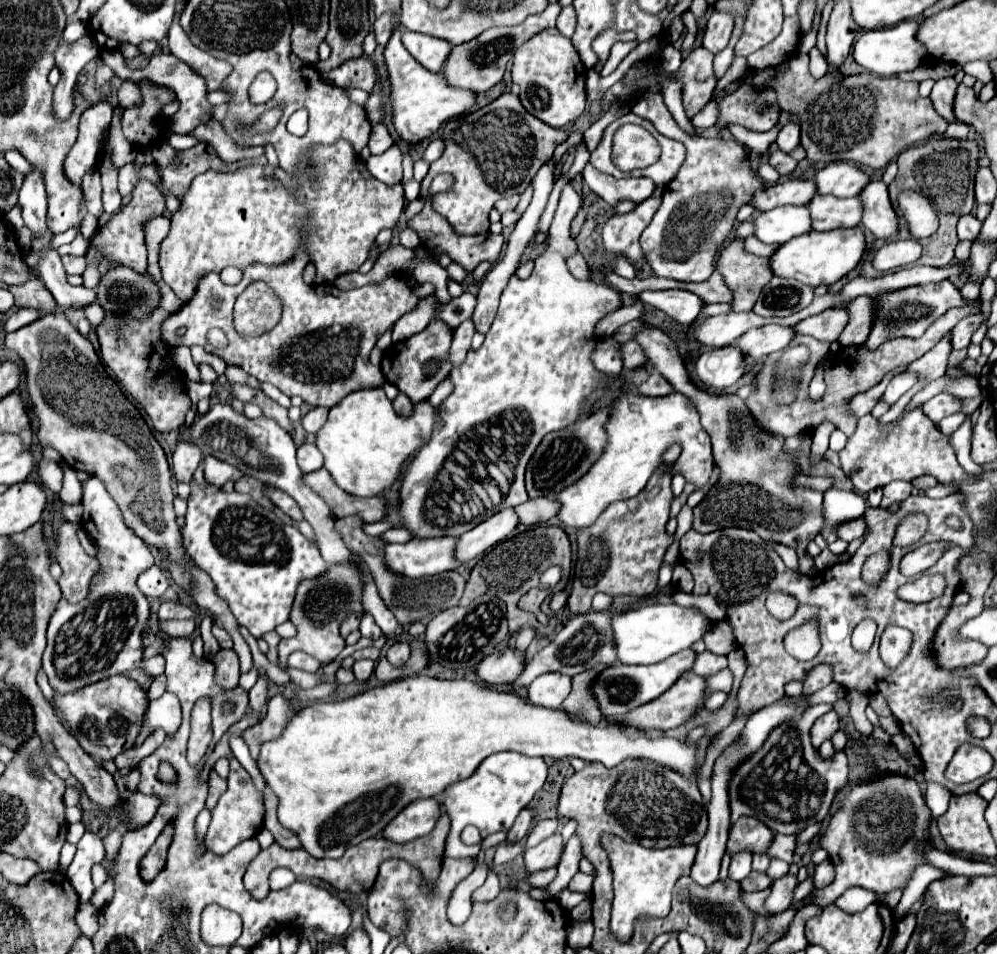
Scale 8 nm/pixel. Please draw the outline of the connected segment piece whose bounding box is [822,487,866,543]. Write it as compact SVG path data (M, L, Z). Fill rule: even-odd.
M830 487L824 491L824 539L828 543L836 541L836 528L844 523L862 517L866 511L866 501L858 493L840 491Z

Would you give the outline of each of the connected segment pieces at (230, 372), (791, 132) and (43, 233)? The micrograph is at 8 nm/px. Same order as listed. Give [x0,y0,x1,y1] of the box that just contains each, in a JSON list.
[[226,367,260,389],[776,121,800,151],[20,167,52,253]]

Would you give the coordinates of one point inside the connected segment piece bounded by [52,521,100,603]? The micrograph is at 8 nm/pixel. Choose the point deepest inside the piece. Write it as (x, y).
(78, 568)

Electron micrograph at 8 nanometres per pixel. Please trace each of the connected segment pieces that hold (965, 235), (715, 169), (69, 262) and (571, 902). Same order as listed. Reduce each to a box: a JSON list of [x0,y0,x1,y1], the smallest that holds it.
[[958,213,980,241],[632,93,764,281],[62,257,86,275],[556,889,590,909]]

